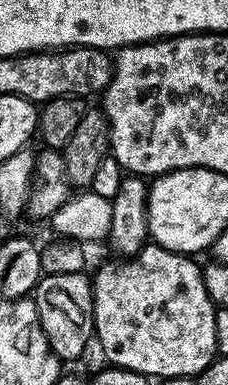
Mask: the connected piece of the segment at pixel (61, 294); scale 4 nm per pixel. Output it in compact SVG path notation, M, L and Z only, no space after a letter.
M78 272L74 274L48 274L45 273L40 278L40 282L36 284L36 288L34 290L34 300L36 302L37 307L37 315L38 319L41 321L42 331L45 332L46 339L49 341L49 347L52 349L54 355L60 358L61 362L68 363L68 361L76 361L80 356L83 355L84 352L88 349L88 344L93 344L94 341L94 330L96 328L96 312L94 311L94 295L92 294L92 282L93 278L89 276L87 272Z

